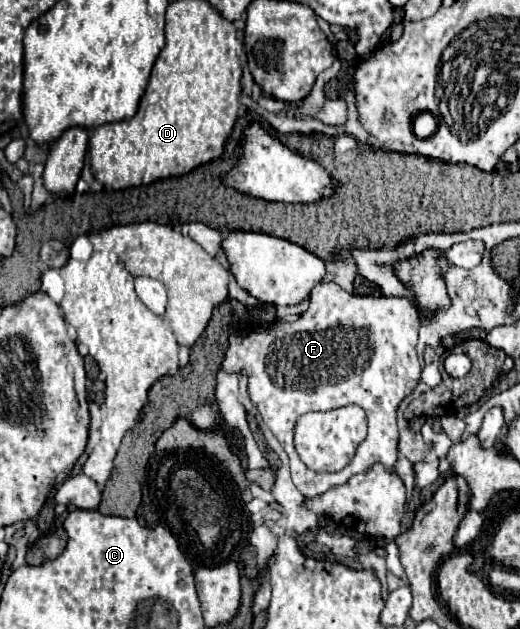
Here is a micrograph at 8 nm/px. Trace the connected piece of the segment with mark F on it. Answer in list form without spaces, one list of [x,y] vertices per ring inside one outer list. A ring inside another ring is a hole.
[[[466,240],[448,250],[428,248],[412,258],[394,262],[392,268],[396,276],[414,298],[348,296],[338,284],[322,282],[312,288],[310,308],[294,324],[280,324],[264,334],[256,328],[248,332],[248,336],[240,336],[236,328],[232,330],[222,370],[244,370],[248,374],[248,394],[262,420],[284,446],[290,458],[294,486],[304,498],[322,496],[334,486],[346,484],[354,474],[368,472],[374,464],[382,464],[388,472],[394,472],[400,436],[396,410],[402,398],[416,388],[422,372],[416,354],[422,316],[436,310],[434,302],[446,302],[446,308],[452,306],[444,274],[452,266],[474,268],[482,260],[482,254],[484,244],[480,240]],[[348,404],[358,404],[368,416],[368,436],[358,446],[356,458],[336,474],[310,472],[292,446],[292,430],[298,416]]]

